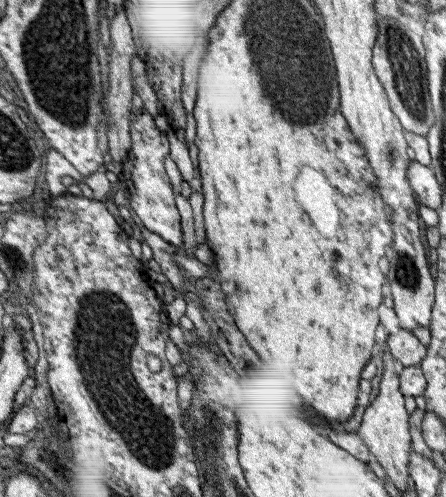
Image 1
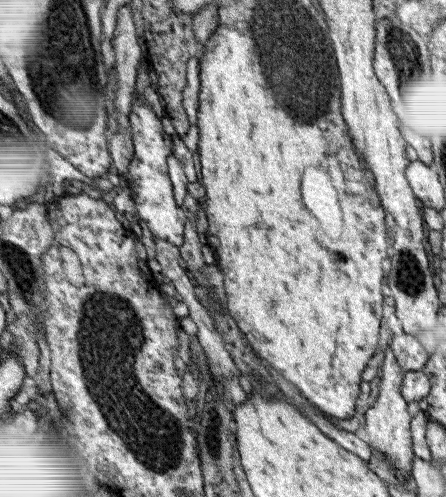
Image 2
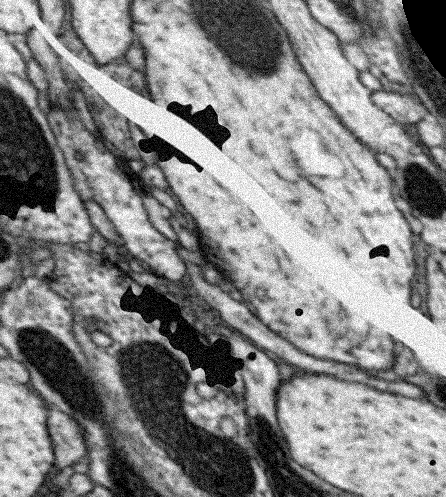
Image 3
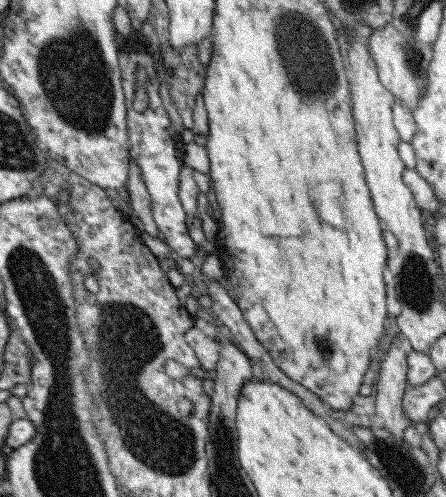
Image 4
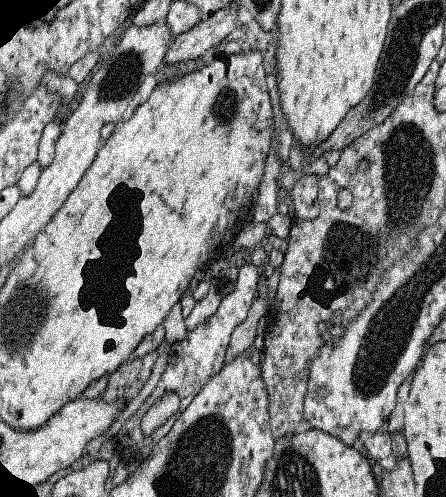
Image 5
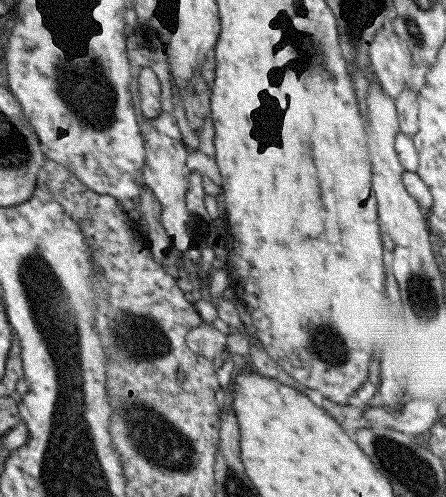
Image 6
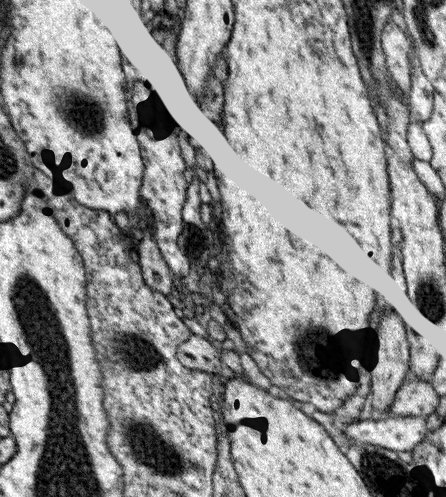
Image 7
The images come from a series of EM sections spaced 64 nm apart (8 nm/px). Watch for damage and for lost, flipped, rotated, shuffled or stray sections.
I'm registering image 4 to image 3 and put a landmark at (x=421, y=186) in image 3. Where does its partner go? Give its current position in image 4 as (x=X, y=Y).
(x=412, y=274)

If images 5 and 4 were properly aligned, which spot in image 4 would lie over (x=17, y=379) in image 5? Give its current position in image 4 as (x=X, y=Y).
(x=266, y=9)

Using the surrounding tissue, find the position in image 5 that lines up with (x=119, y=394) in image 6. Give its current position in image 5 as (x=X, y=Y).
(x=401, y=227)

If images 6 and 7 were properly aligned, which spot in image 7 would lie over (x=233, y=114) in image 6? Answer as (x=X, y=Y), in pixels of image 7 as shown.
(x=242, y=105)

